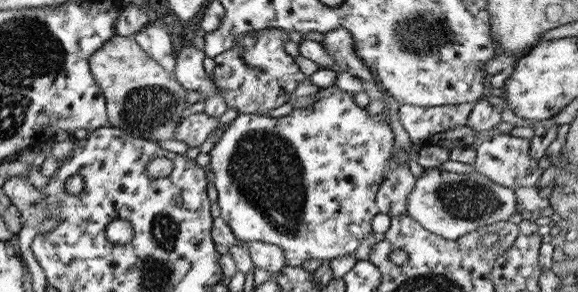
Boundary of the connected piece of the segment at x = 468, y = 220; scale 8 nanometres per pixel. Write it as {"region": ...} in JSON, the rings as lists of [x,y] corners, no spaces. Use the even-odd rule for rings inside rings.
{"region":[[[415,170],[415,184],[406,198],[407,216],[425,230],[446,240],[476,231],[476,228],[507,221],[515,213],[515,193],[489,182],[480,174],[453,174],[444,170]]]}

